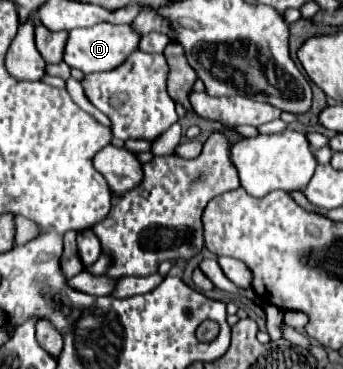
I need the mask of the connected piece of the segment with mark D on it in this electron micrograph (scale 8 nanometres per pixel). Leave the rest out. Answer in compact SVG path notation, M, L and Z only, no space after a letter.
M103 22L103 24L97 24L93 28L77 28L77 30L69 32L63 62L67 62L71 68L77 68L85 74L113 70L119 64L123 64L133 50L137 50L137 42L139 42L137 30L133 26L127 26L127 24Z

